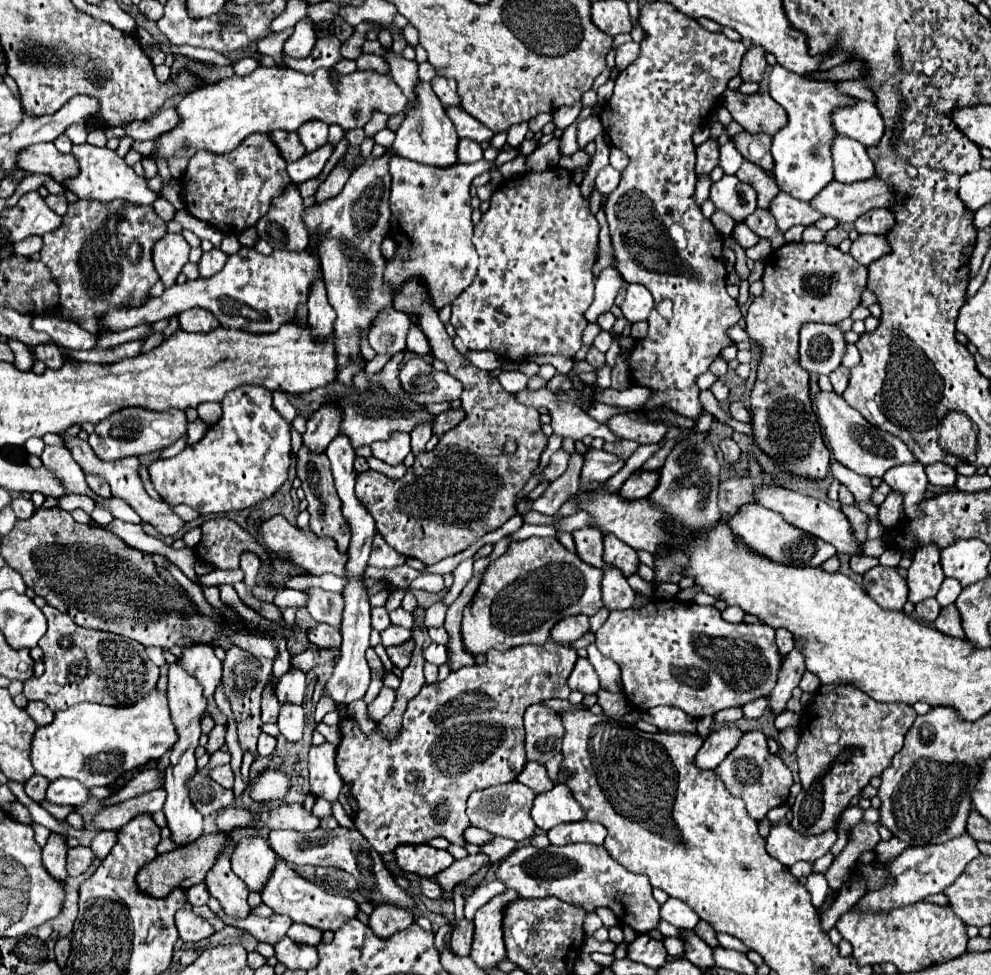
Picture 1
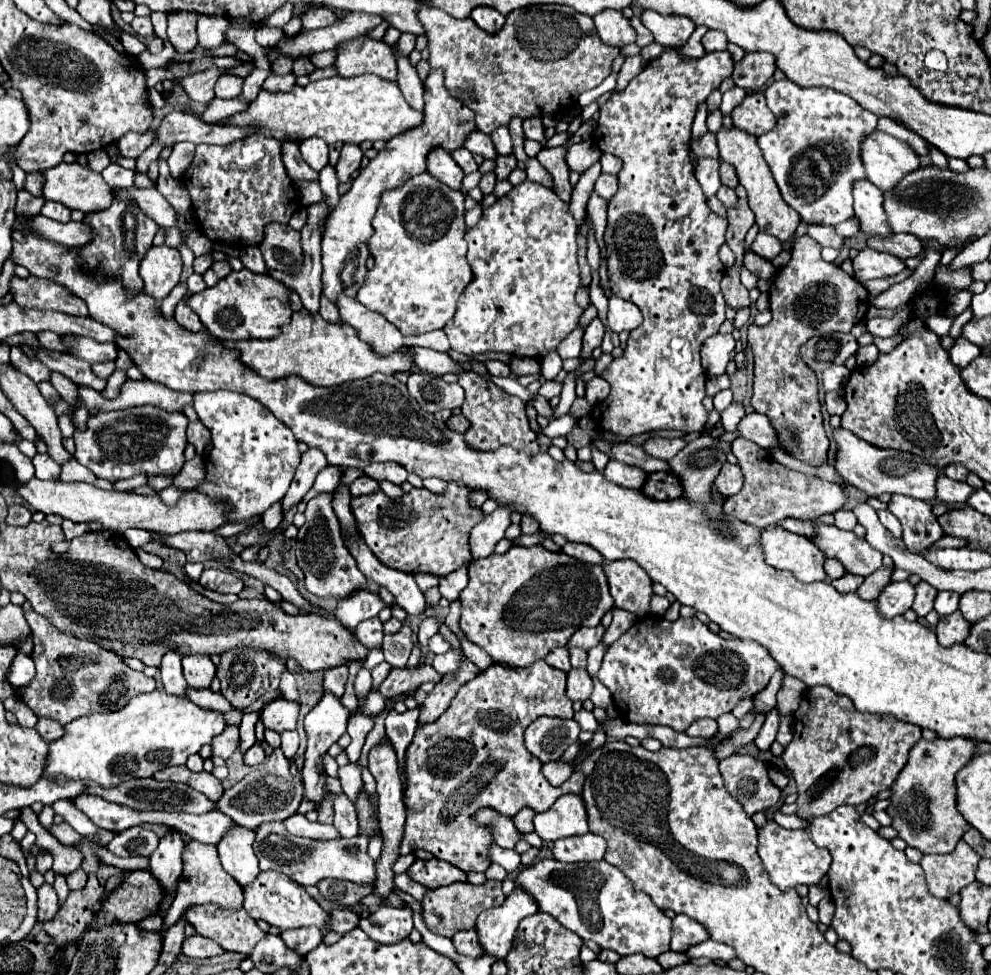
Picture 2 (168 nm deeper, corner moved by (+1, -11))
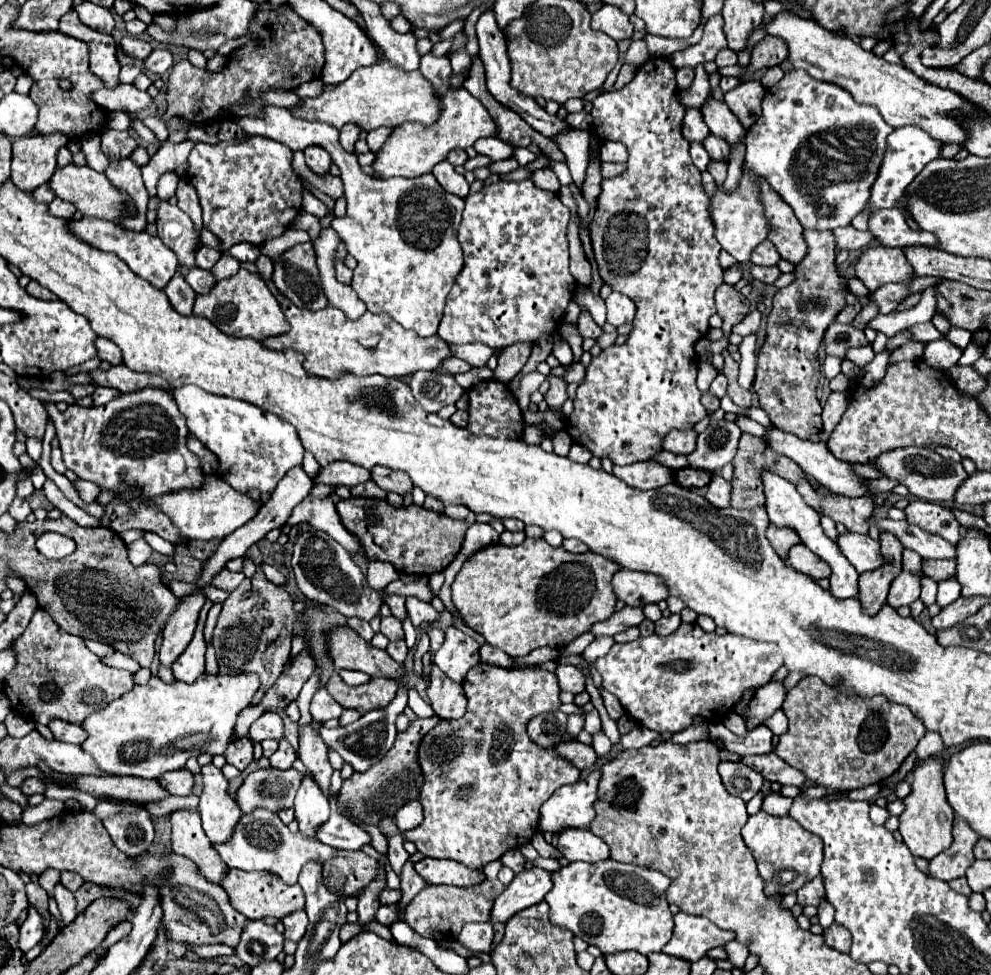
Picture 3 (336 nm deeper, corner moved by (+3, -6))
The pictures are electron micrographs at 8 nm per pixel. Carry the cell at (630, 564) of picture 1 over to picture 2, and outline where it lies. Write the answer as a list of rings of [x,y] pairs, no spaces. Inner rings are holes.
[[[616,560],[604,564],[610,582],[610,594],[616,608],[628,610],[638,618],[650,612],[652,580],[634,560]]]

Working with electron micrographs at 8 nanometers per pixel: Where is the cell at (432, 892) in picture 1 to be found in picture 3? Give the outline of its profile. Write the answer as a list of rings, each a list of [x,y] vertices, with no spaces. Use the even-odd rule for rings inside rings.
[[[398,833],[398,835],[392,835],[392,837],[388,837],[388,861],[390,861],[390,865],[392,865],[392,869],[400,875],[402,873],[402,867],[404,867],[404,863],[408,861],[408,851],[404,849],[404,839],[402,839],[402,835]]]

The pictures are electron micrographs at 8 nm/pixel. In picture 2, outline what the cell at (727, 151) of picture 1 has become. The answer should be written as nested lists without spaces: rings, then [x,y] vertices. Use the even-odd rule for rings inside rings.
[[[698,158],[696,160],[696,180],[700,182],[706,198],[714,196],[718,192],[718,188],[722,186],[720,176],[718,176],[718,160],[712,158]]]

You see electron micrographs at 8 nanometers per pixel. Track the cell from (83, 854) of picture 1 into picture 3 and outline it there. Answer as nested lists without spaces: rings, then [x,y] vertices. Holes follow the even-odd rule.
[[[64,871],[62,877],[60,877],[60,881],[62,881],[62,885],[64,885],[66,889],[70,889],[70,891],[76,891],[76,889],[82,887],[82,883],[84,883],[82,875],[78,875],[78,873],[70,873],[70,871]]]

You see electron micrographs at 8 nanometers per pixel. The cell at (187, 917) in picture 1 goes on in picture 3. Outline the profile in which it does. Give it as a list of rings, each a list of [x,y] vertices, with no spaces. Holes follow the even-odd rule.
[[[190,945],[190,949],[202,959],[212,959],[212,957],[234,953],[234,949],[228,947],[228,945]]]

